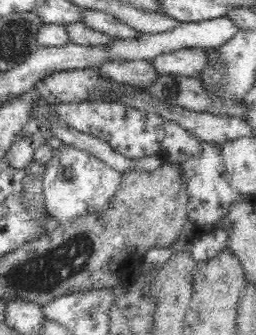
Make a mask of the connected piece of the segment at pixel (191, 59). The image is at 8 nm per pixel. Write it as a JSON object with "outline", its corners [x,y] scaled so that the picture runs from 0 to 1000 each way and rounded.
{"outline":[[[711,146],[590,179],[590,194],[621,224],[676,221],[738,233],[785,224],[813,188],[809,149],[793,146]]]}

